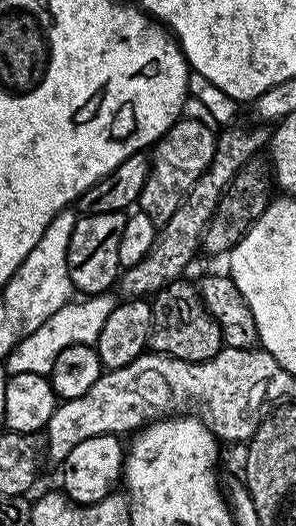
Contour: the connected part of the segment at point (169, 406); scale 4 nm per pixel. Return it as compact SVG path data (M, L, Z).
M224 347L215 357L207 361L181 361L163 353L147 351L136 359L132 359L132 363L128 363L128 367L103 372L102 377L96 379L96 383L92 383L92 387L88 387L88 391L84 391L84 395L62 401L57 406L44 428L45 456L49 460L51 457L54 463L60 463L68 455L68 451L72 451L72 447L77 447L79 443L84 443L84 439L92 439L96 435L105 433L127 435L126 433L131 432L130 434L133 434L149 422L185 414L189 410L187 409L189 405L195 405L199 409L197 412L200 414L201 420L205 421L219 442L249 442L264 416L262 404L266 401L266 388L269 387L270 380L276 375L279 376L279 373L276 359L272 359L272 355L268 355L261 347L246 350Z

